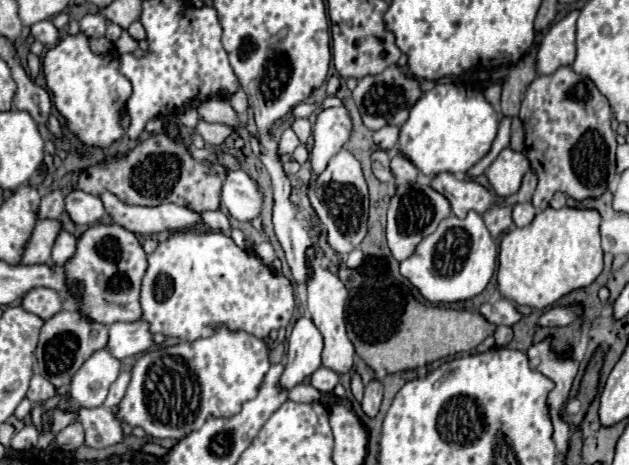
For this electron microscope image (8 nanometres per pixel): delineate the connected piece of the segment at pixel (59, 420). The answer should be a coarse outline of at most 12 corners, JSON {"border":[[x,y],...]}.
{"border":[[60,408],[52,412],[52,430],[60,432],[74,422],[74,414],[62,412]]}

